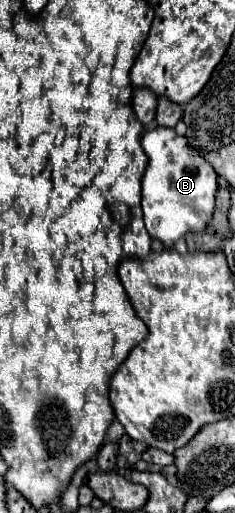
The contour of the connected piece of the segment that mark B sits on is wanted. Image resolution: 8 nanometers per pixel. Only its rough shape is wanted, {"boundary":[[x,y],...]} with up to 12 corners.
{"boundary":[[170,127],[146,131],[150,237],[172,249],[214,215],[218,173]]}

